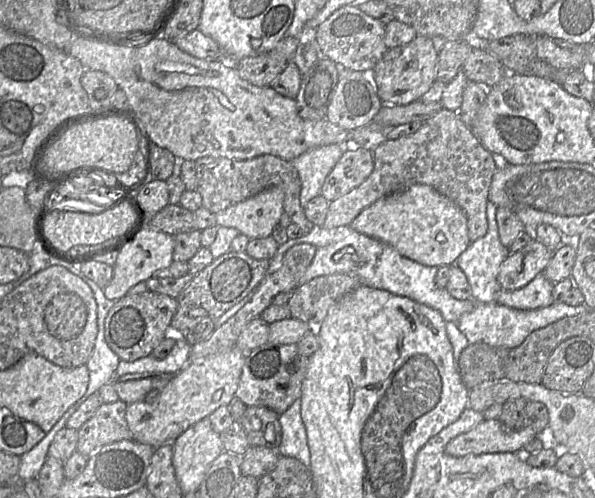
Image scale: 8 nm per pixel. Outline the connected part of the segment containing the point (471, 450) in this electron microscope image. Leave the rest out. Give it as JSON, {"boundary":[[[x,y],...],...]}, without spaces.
{"boundary":[[[498,419],[483,420],[466,433],[462,433],[445,446],[445,453],[454,457],[474,454],[521,454],[536,433],[530,428],[520,431],[505,429]]]}

